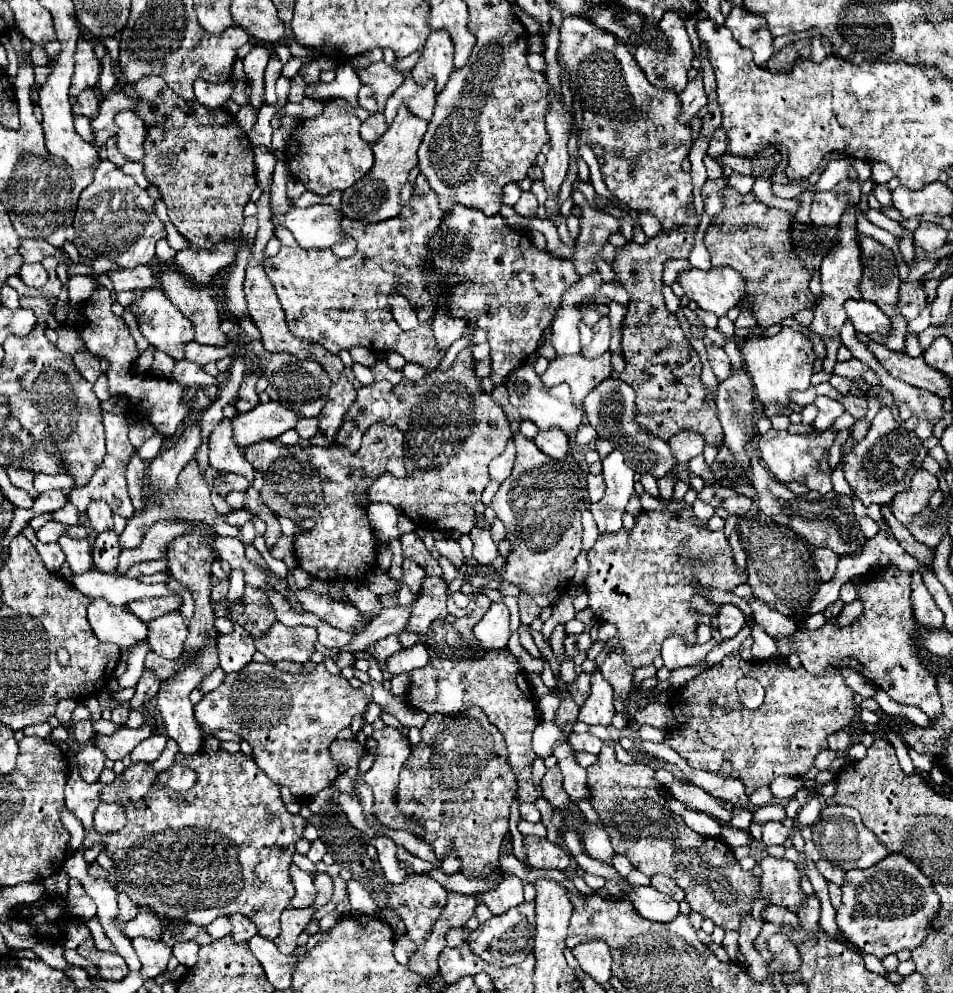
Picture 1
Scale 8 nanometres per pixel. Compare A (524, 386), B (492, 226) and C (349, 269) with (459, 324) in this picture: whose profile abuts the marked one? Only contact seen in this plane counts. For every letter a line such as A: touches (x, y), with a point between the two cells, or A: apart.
A: apart
B: touches (453, 315)
C: touches (432, 328)

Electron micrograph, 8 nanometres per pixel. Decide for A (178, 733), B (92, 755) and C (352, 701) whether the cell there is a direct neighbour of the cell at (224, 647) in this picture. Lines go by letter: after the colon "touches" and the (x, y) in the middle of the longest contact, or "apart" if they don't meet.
A: touches (217, 653)
B: apart
C: touches (241, 669)

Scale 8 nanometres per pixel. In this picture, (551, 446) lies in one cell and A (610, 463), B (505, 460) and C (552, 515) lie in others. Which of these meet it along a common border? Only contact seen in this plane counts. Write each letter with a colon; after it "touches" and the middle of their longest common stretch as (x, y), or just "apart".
A: apart
B: apart
C: touches (549, 455)

